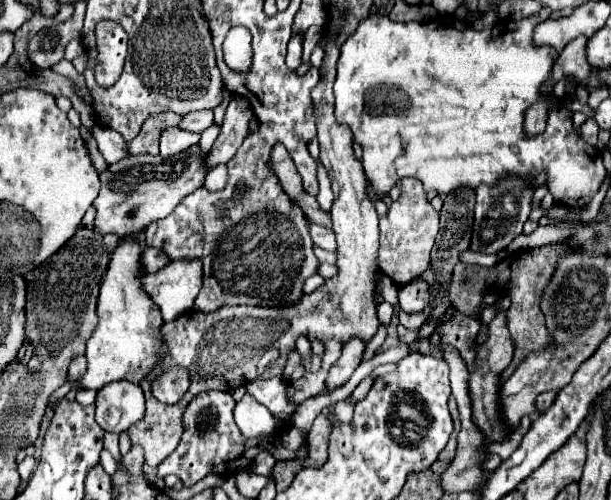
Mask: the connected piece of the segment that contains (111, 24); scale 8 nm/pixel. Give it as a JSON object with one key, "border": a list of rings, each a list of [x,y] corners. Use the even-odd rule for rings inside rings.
{"border":[[[101,21],[95,27],[97,37],[97,63],[95,63],[95,81],[101,87],[111,87],[117,83],[123,71],[127,55],[127,35],[121,25],[115,21]]]}

